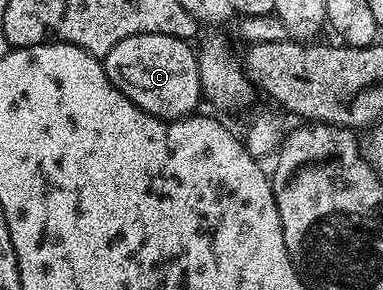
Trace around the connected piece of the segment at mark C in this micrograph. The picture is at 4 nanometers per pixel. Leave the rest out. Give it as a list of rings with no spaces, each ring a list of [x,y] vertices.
[[[137,34],[120,40],[112,48],[112,52],[104,55],[104,65],[108,80],[128,100],[136,103],[144,112],[148,112],[157,118],[173,120],[193,115],[194,110],[202,98],[202,85],[200,84],[200,72],[198,71],[198,59],[195,51],[190,51],[191,43],[181,38],[164,36],[163,34]]]

